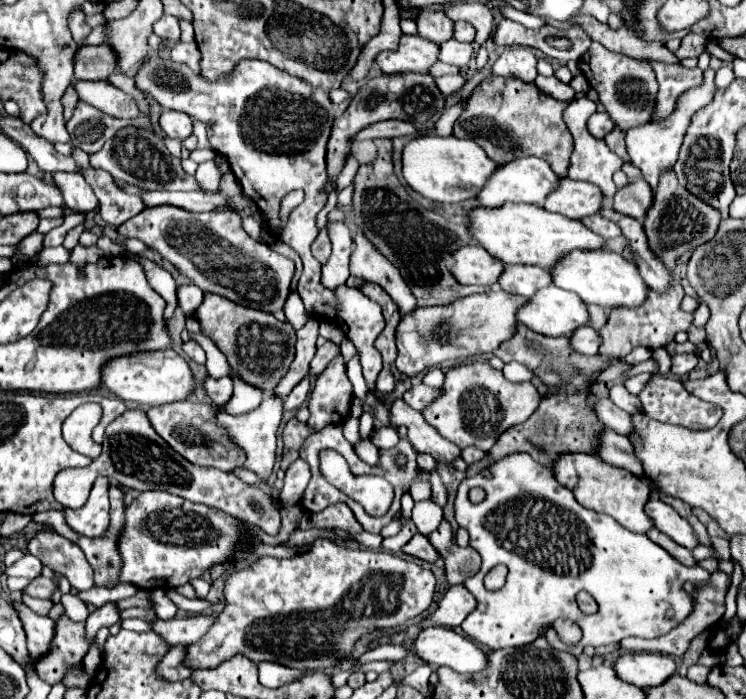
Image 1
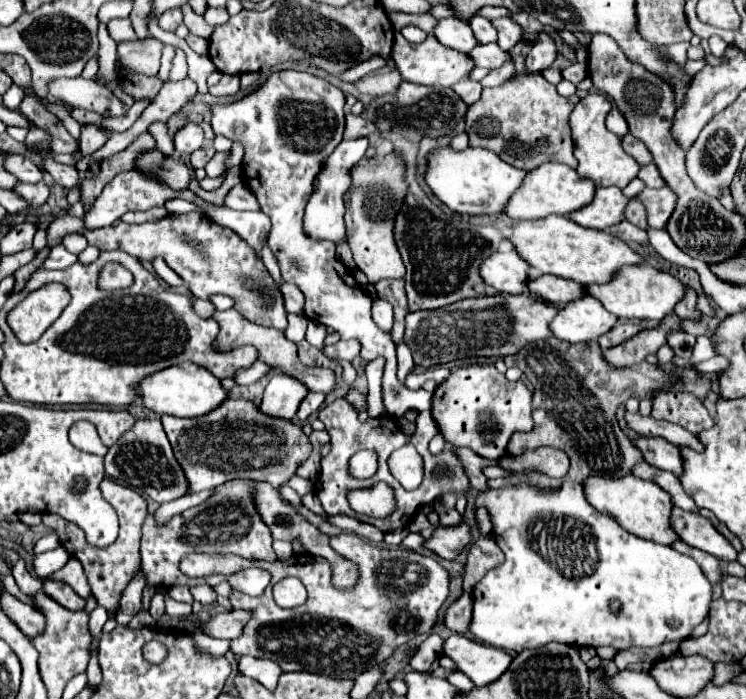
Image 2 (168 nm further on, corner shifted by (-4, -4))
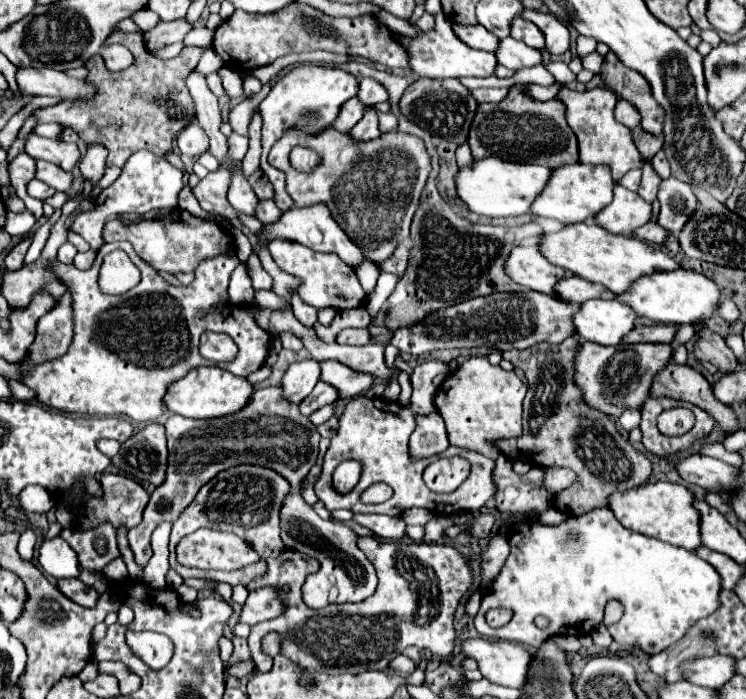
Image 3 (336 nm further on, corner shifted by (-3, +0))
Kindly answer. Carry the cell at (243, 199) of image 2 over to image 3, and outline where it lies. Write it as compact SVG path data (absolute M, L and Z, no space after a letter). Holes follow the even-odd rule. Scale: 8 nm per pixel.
M263 200L259 202L257 206L257 218L263 222L263 224L273 224L275 220L279 220L283 212L277 208L277 204L273 200Z

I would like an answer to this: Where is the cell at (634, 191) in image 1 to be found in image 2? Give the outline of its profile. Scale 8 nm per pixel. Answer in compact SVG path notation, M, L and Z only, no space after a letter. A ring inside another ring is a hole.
M668 186L658 190L644 188L638 196L640 200L644 200L644 208L648 208L648 224L652 228L664 228L676 206L674 192Z

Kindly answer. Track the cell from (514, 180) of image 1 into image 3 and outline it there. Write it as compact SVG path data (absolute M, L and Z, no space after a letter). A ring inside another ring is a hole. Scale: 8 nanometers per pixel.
M571 164L571 166L555 168L547 188L535 198L531 212L533 212L533 216L555 218L563 224L585 222L589 218L595 218L597 212L601 212L607 204L611 204L613 186L615 186L615 180L611 176L611 170L605 164L599 164L599 166Z

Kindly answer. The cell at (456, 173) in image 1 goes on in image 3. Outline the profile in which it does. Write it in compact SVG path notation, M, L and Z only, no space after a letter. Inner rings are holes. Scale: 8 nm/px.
M489 156L479 162L473 162L473 168L459 170L455 178L457 194L469 206L471 212L491 218L523 216L529 214L535 196L539 196L539 192L543 192L543 188L547 186L551 172L553 172L551 168L543 168L537 164L517 164Z

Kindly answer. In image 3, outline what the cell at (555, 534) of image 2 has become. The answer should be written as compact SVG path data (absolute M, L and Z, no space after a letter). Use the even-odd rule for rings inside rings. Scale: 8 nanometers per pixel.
M599 508L583 516L569 516L567 522L559 526L543 526L531 520L515 524L509 532L509 544L511 554L501 574L495 578L491 592L485 592L481 608L475 616L475 628L483 638L511 640L539 648L553 634L585 636L593 630L597 622L603 620L605 604L609 600L619 600L623 604L623 616L619 622L609 626L613 640L621 646L639 646L647 654L657 654L663 648L675 644L699 618L705 618L719 608L721 576L709 562L701 560L697 554L685 548L663 544L661 540L627 530L619 524L619 520L609 508ZM491 608L513 610L513 620L497 630L487 626L485 612ZM537 616L547 616L549 628L537 628Z

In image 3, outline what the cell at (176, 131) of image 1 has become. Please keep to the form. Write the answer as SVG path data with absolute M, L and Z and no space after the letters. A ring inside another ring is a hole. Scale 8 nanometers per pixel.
M193 122L177 136L177 146L183 154L195 158L209 150L209 140L207 140L207 134L203 132L203 128L199 128L199 124Z

